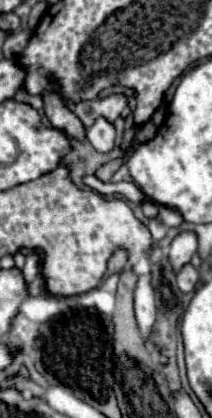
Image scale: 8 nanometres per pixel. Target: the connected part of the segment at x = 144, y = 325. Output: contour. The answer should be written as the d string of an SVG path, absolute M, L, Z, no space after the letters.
M141 275L135 289L135 317L145 341L151 341L155 333L155 317L157 317L155 295L149 281L151 281L149 275Z

